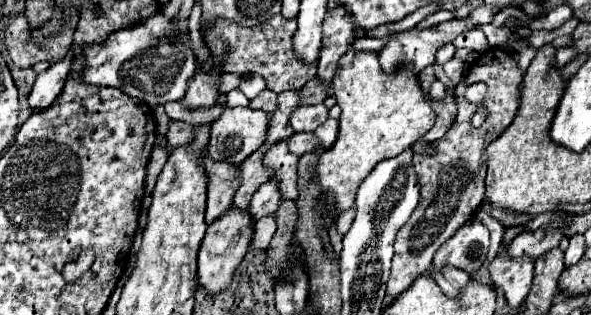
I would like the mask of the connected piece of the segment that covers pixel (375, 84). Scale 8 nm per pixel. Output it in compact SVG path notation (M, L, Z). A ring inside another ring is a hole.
M349 49L343 59L339 61L339 69L333 77L331 83L331 95L337 99L337 105L341 107L341 117L339 117L339 135L335 145L331 145L327 151L321 153L319 163L317 163L317 185L321 187L321 197L319 205L325 205L325 229L331 229L333 219L337 213L343 213L353 207L357 187L361 181L371 173L371 169L385 159L391 159L399 153L403 153L407 147L411 147L423 133L427 133L433 123L435 123L435 113L431 111L427 95L421 91L417 83L417 75L411 73L411 69L401 69L397 75L385 75L381 71L381 65L377 61L377 53L365 53L365 51L355 51ZM329 195L335 197L335 205L329 203Z

